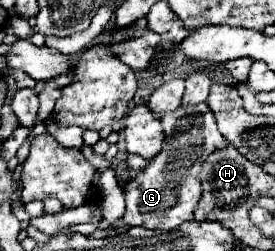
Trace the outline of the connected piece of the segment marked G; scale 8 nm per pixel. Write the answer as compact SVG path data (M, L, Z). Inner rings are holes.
M206 103L200 105L180 105L172 113L164 113L160 119L164 129L164 145L156 157L148 161L144 169L132 171L128 185L124 185L126 199L126 225L140 225L146 229L170 231L184 221L194 219L194 209L200 203L200 169L210 153L216 149L226 149L230 143L218 131L214 113Z

